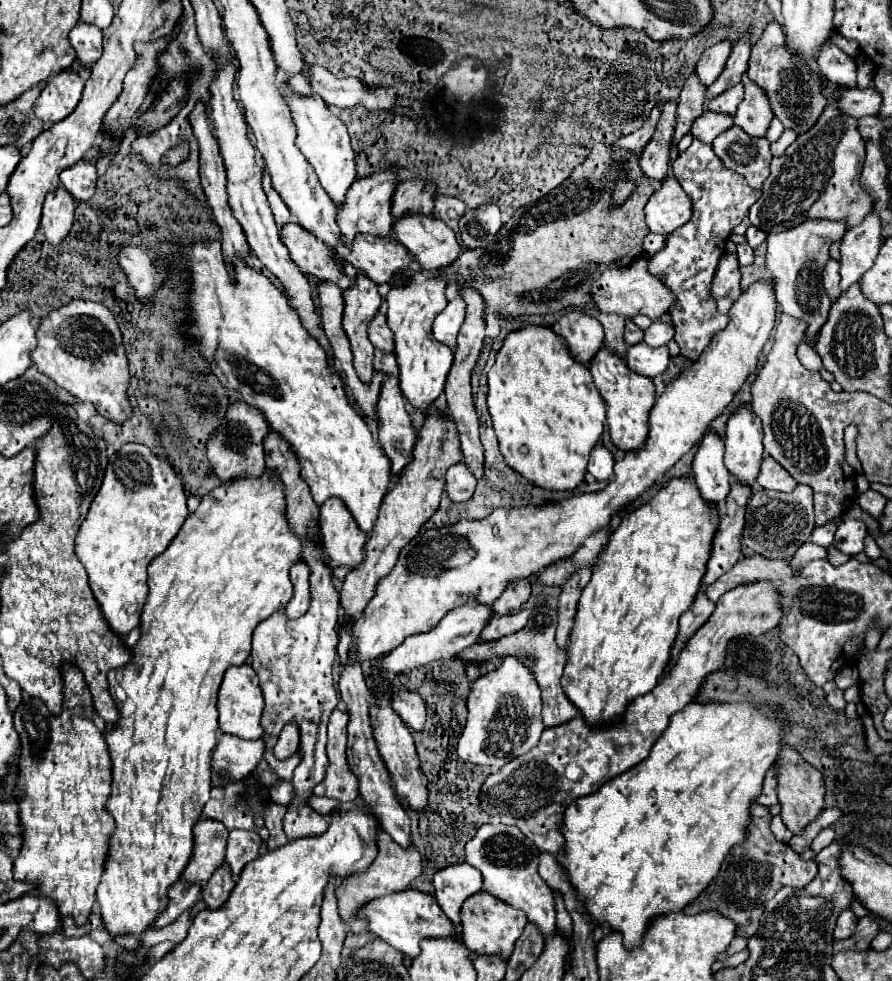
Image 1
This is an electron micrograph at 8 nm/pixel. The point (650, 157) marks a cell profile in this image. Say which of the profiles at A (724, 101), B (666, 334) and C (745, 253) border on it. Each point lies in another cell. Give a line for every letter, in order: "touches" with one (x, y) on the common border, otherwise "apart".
A: apart
B: apart
C: apart

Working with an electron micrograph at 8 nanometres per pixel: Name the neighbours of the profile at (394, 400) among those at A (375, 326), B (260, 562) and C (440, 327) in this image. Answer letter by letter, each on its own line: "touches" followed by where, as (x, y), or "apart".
A: touches (384, 350)
B: apart
C: apart

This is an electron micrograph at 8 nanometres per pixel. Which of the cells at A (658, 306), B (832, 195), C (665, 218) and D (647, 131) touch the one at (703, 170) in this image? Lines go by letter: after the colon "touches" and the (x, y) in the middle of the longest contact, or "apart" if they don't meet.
A: touches (661, 282)
B: touches (754, 203)
C: touches (690, 203)
D: apart

